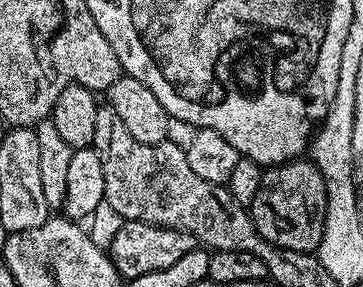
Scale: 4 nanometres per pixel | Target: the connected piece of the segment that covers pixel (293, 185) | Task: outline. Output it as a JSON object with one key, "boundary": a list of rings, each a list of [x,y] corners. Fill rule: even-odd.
{"boundary":[[[283,166],[278,169],[279,176],[263,179],[249,206],[249,215],[264,242],[294,252],[314,253],[323,233],[327,193],[314,175],[298,176],[293,169]]]}

